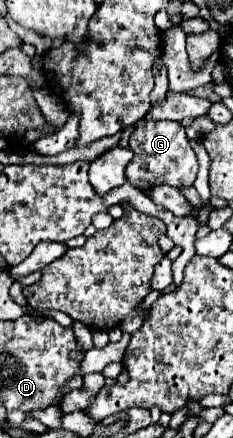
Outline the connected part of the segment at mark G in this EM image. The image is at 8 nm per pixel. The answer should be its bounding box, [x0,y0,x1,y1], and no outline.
[127,121,197,189]

